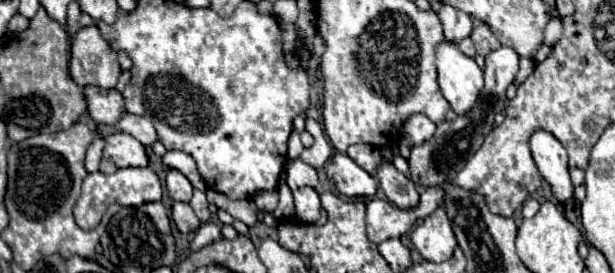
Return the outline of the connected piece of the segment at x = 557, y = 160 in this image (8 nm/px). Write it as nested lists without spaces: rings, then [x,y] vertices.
[[[536,131],[530,139],[530,149],[540,175],[552,189],[552,195],[558,203],[570,209],[574,205],[574,185],[570,181],[568,155],[562,143],[546,131]]]

